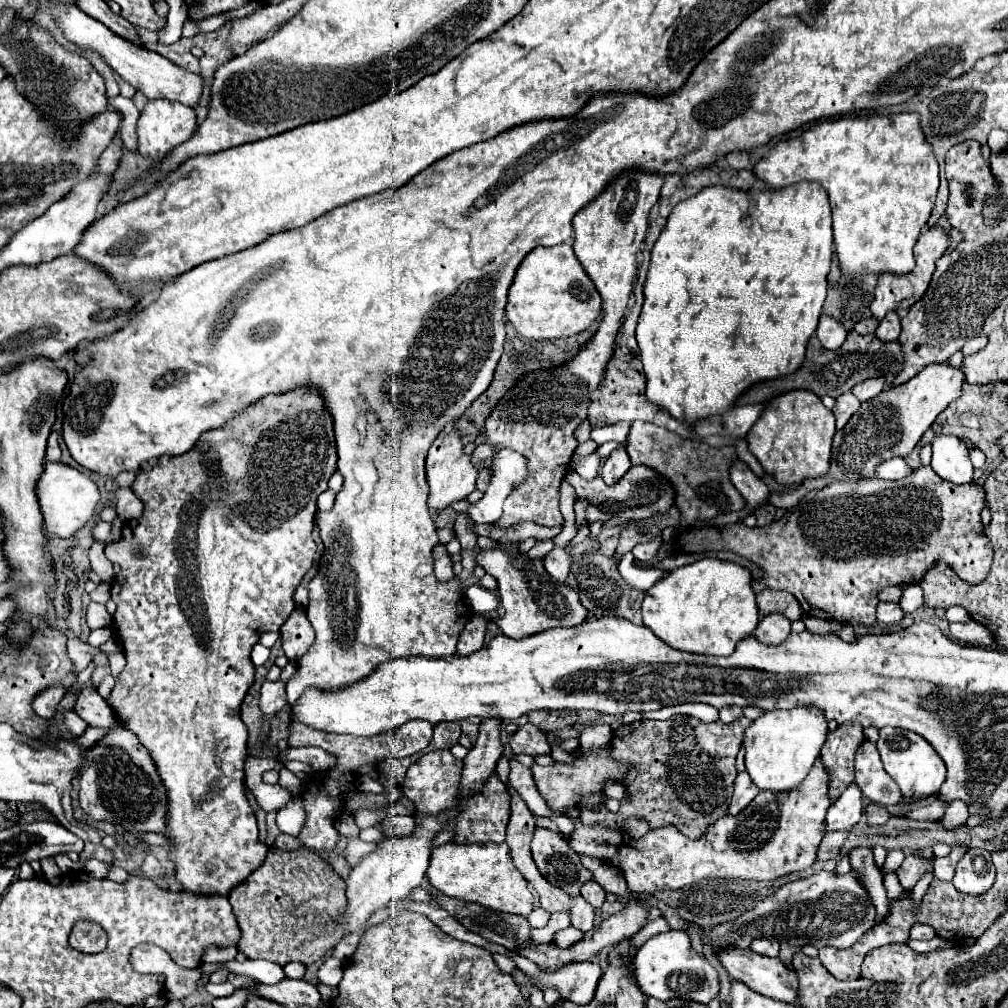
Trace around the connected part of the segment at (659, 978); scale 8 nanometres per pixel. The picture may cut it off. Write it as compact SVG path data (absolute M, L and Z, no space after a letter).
M667 931L651 937L635 955L635 977L645 995L651 995L659 1001L667 999L687 999L697 1003L709 1003L719 995L719 973L711 965L711 983L703 973L703 961L699 955L691 955L691 943L683 931Z

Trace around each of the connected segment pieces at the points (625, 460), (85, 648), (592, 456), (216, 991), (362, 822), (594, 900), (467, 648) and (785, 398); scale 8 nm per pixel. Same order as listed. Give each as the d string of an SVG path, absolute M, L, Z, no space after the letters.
M619 447L611 453L611 457L603 463L603 469L601 469L601 477L607 485L615 485L631 467L631 461L629 461L629 455L625 453L625 447Z
M73 637L73 639L67 641L67 651L69 651L71 661L75 663L75 671L85 669L87 663L89 663L89 657L93 657L93 653L91 653L93 647L87 645L87 643L83 643L83 641L77 639L77 637Z
M597 451L589 453L587 457L579 459L573 469L583 477L583 479L595 479L597 477L597 469L599 469L599 463L601 463L601 457L597 455Z
M225 981L225 983L207 983L207 991L213 995L213 997L229 997L233 991L235 991L235 987L229 983L229 981Z
M361 809L361 811L355 811L353 813L353 819L355 819L355 823L357 823L357 827L359 829L367 829L367 827L371 827L371 825L375 825L377 821L381 821L383 819L383 813L381 811L365 811L365 809Z
M595 879L587 881L587 883L581 887L581 895L583 895L585 901L589 901L595 909L599 909L599 907L603 905L603 901L605 901L605 889L603 889Z
M473 615L467 625L463 627L461 635L459 635L459 643L457 643L457 655L469 655L475 653L477 649L483 647L483 639L485 639L485 631L487 631L487 617L483 615Z
M793 389L767 401L761 417L747 433L749 451L761 467L781 485L797 485L807 477L823 477L829 471L831 439L835 435L835 417L815 393Z

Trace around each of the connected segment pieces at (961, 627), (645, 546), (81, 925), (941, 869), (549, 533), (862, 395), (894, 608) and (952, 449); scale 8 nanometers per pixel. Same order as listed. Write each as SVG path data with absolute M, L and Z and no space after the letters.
M977 621L969 623L951 623L949 625L949 635L955 641L969 643L969 645L989 645L993 643L993 635Z
M655 537L653 541L649 541L649 543L639 543L639 545L635 545L633 547L633 555L635 555L635 559L653 559L655 557L655 553L657 553L657 549L661 547L661 539L659 537Z
M77 921L71 929L69 945L81 953L99 953L107 947L107 933L93 921Z
M955 845L947 857L935 859L935 877L941 881L951 881L953 873L955 873L955 865L963 857L963 853L965 853L965 847Z
M525 521L509 528L501 528L495 524L474 524L473 531L477 536L489 537L494 541L524 541L534 538L537 541L555 538L563 529L561 526L546 527Z
M871 377L871 379L865 379L861 383L857 383L853 387L853 393L859 397L859 401L869 401L873 397L877 397L885 387L885 379L883 377Z
M879 603L877 605L877 619L881 623L893 625L893 623L903 619L903 611L901 611L901 607L897 603Z
M939 435L931 441L931 447L933 447L931 467L941 479L953 485L973 481L973 465L969 461L969 449L965 449L965 445L961 445L957 437Z

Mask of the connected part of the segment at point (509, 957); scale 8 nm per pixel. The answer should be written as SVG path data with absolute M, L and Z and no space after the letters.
M515 949L509 951L509 953L493 953L495 963L497 963L499 969L501 969L503 973L507 973L507 975L511 975L511 973L517 969L517 963L513 961L513 955L519 955L519 953L517 953Z

